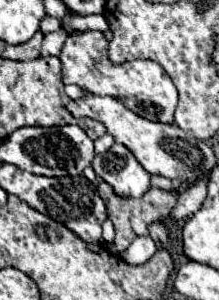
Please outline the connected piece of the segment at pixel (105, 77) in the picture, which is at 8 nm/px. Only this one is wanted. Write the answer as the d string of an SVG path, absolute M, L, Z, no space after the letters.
M83 31L69 35L65 47L59 55L61 59L61 81L63 85L75 83L93 95L109 95L119 99L127 109L133 113L159 123L173 123L173 113L177 107L177 87L173 85L171 77L165 69L149 59L133 59L121 65L109 61L103 55L103 41L105 35L101 31Z

